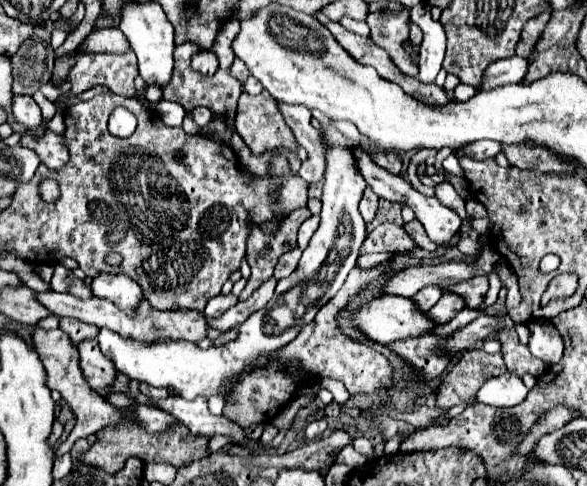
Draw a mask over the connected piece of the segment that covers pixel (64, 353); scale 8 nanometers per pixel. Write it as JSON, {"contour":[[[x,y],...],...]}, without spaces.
{"contour":[[[36,328],[32,332],[32,344],[34,344],[34,350],[38,352],[44,368],[46,368],[46,386],[50,390],[58,390],[62,400],[70,404],[74,416],[76,416],[76,426],[74,430],[70,432],[70,436],[60,444],[60,448],[56,450],[56,456],[60,454],[66,454],[70,452],[70,448],[74,446],[76,440],[80,438],[86,438],[90,434],[96,434],[100,428],[106,428],[106,426],[112,426],[116,424],[120,418],[122,418],[122,410],[110,406],[104,398],[100,398],[84,380],[82,372],[80,372],[80,366],[78,366],[78,350],[74,344],[70,344],[70,340],[66,338],[64,332],[60,330],[42,330],[42,328]]]}

